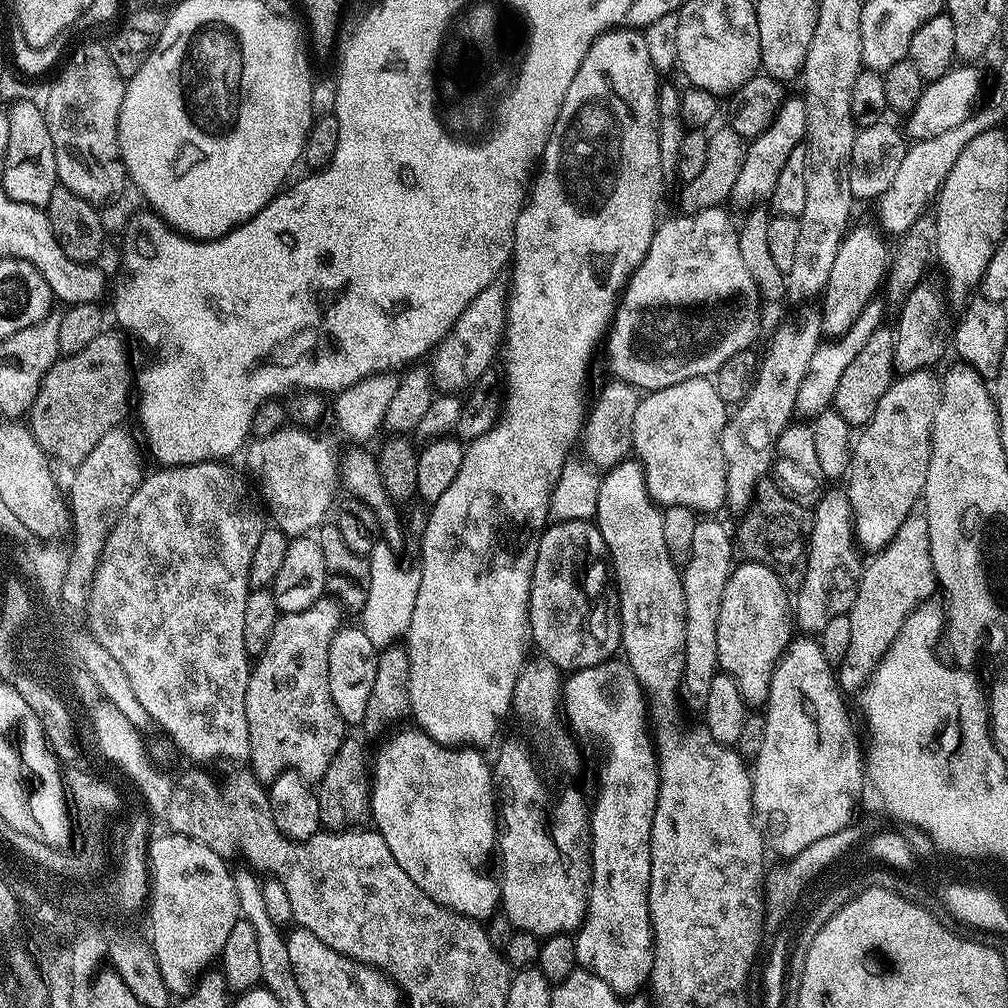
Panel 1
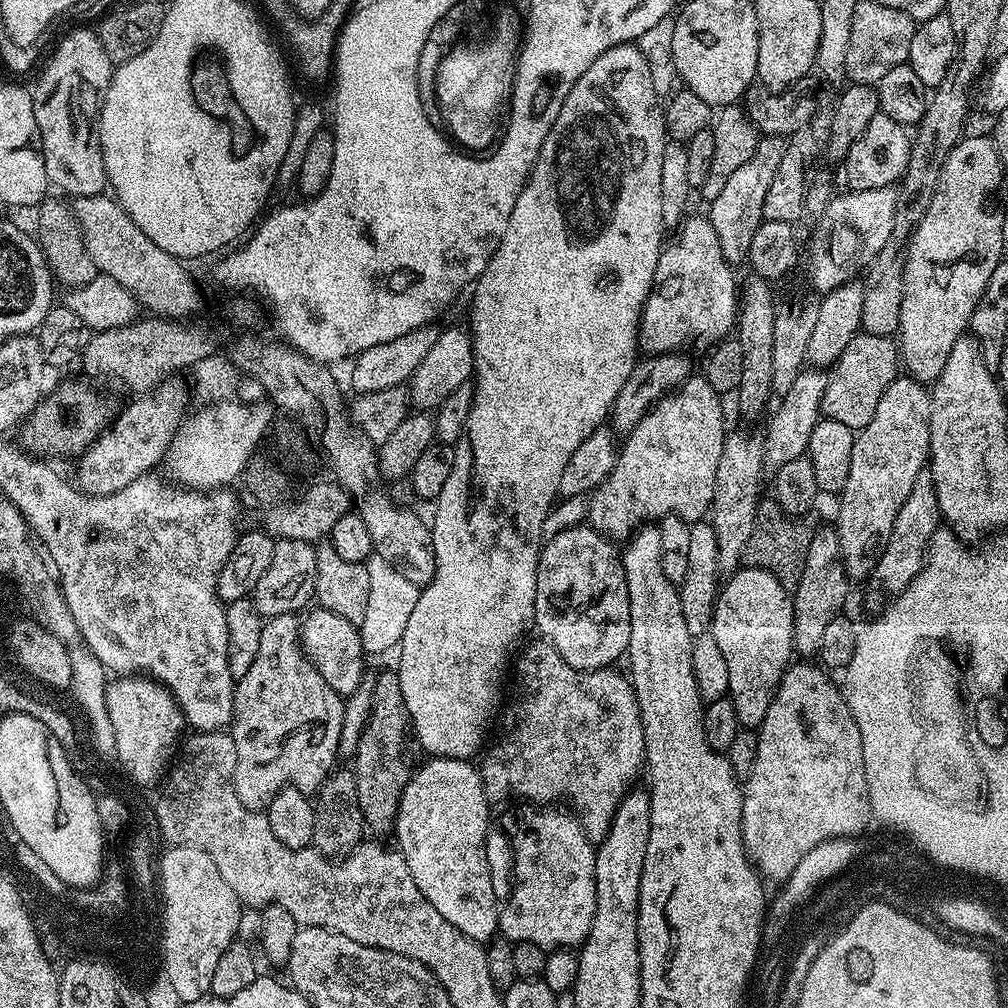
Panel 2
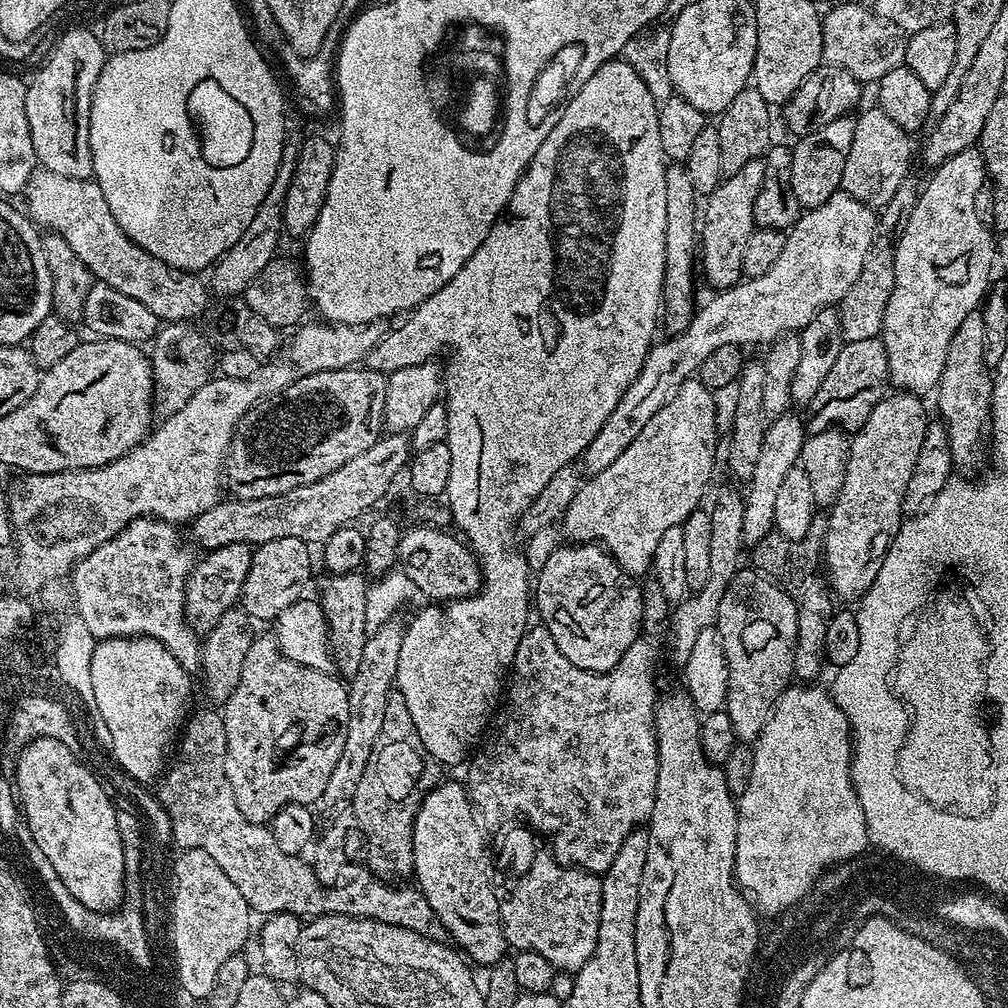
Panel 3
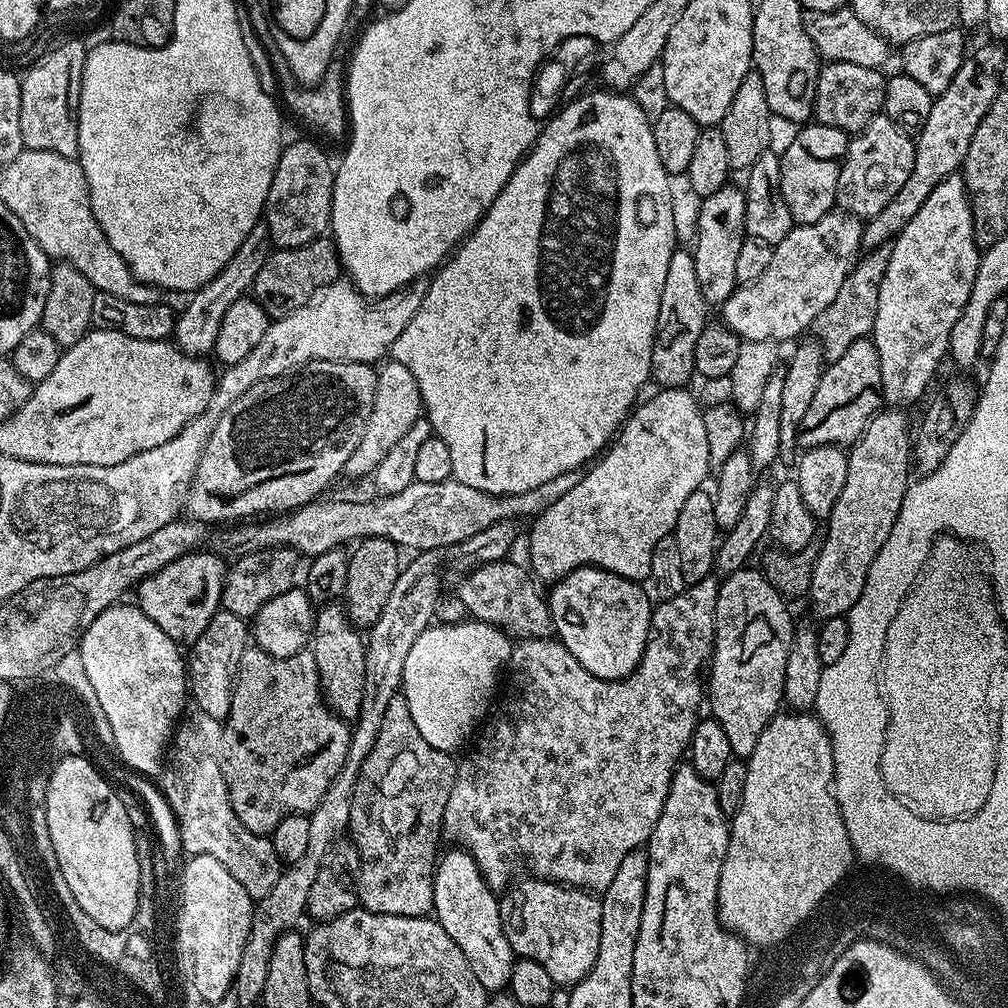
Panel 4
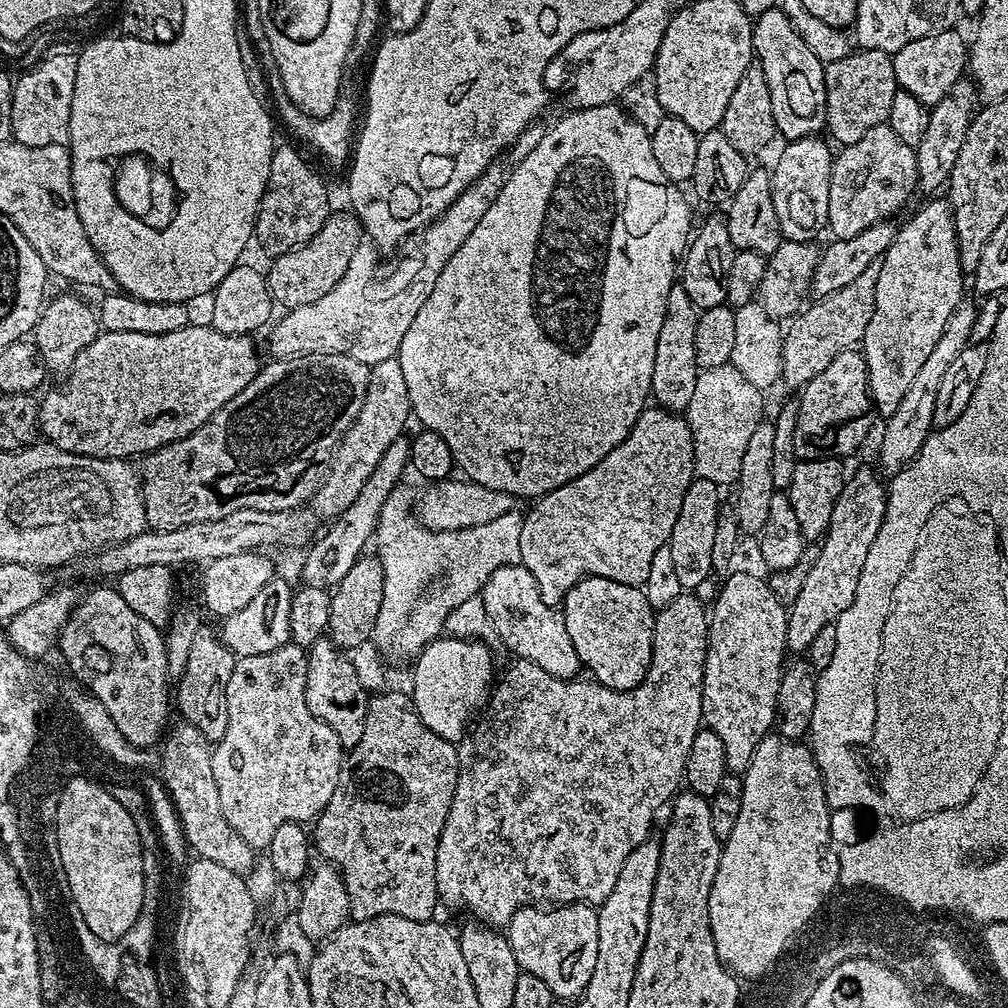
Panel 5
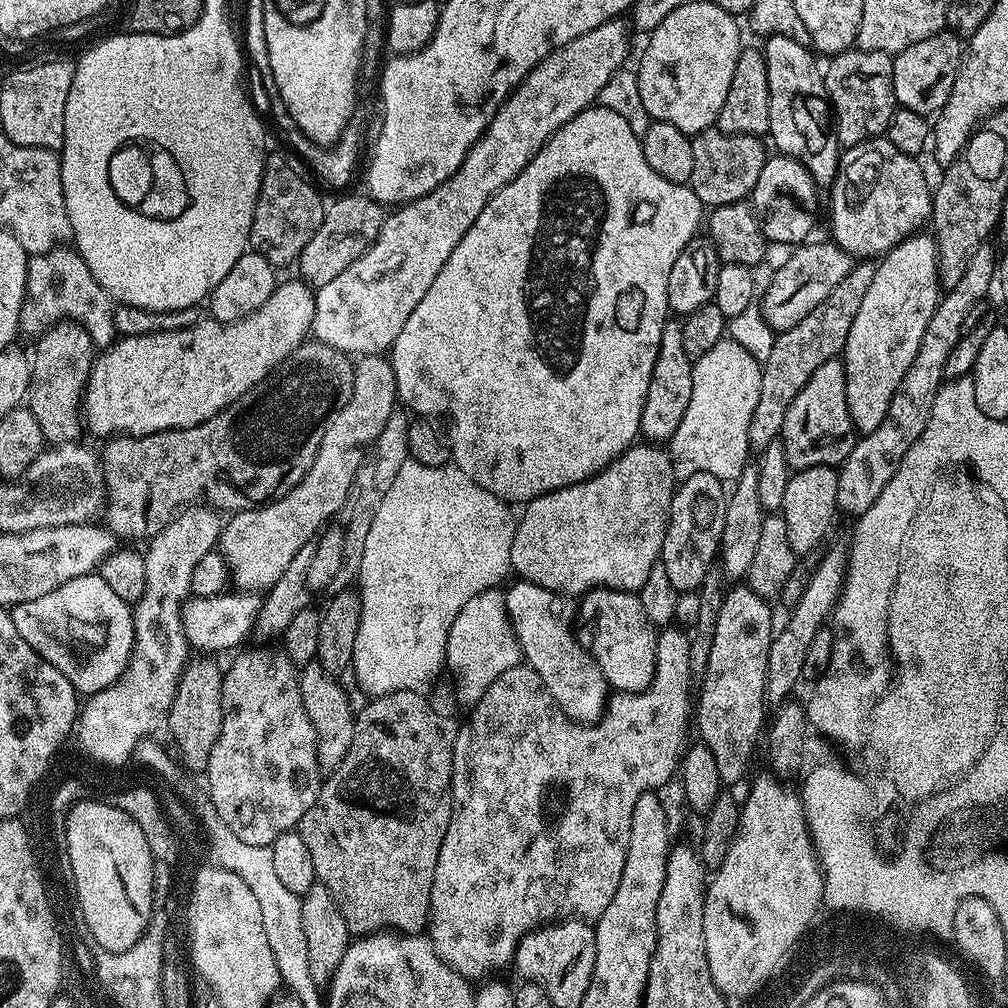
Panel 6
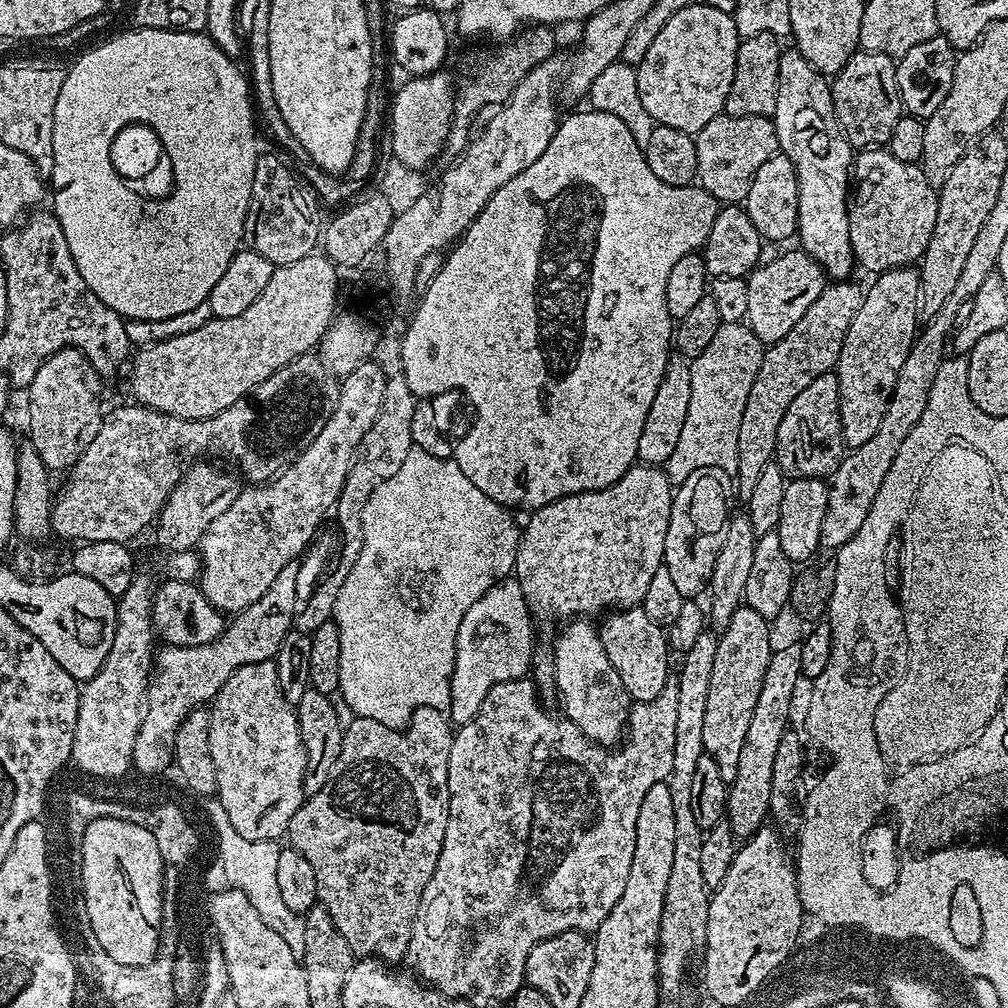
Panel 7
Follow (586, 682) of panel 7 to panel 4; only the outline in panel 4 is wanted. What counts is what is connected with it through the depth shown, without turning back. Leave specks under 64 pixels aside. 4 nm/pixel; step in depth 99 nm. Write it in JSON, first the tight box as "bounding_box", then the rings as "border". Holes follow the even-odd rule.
{"bounding_box":[458,559,553,640],"border":[[[511,559],[495,560],[492,564],[482,564],[473,567],[467,573],[468,576],[460,584],[458,595],[465,603],[467,615],[474,620],[480,620],[483,624],[494,624],[497,628],[511,634],[516,638],[531,638],[543,640],[553,635],[552,615],[548,609],[548,601],[536,587],[537,581],[530,575],[529,569],[520,564],[511,564]]]}

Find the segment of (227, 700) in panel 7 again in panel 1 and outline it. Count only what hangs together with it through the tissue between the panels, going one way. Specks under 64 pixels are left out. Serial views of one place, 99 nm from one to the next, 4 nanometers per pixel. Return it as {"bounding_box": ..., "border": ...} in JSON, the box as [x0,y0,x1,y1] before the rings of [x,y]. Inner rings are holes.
{"bounding_box":[246,600,346,782],"border":[[[315,600],[306,610],[277,615],[274,634],[266,642],[266,650],[251,665],[246,686],[246,722],[250,734],[247,763],[257,780],[271,782],[284,772],[298,772],[309,782],[318,782],[330,766],[330,758],[338,754],[338,746],[346,739],[346,725],[330,698],[328,677],[329,644],[342,627],[342,609],[335,600]]]}

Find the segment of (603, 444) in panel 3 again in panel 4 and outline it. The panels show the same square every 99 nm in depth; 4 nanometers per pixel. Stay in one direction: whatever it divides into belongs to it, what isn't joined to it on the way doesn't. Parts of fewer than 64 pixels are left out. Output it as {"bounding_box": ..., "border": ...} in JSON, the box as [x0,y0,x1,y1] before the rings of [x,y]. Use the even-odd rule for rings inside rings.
{"bounding_box":[210,210,864,558],"border":[[[833,210],[818,218],[813,224],[797,224],[772,249],[770,266],[762,278],[749,284],[742,284],[730,294],[730,298],[722,305],[722,323],[734,334],[738,334],[741,341],[765,340],[779,342],[778,340],[795,341],[801,334],[811,329],[812,323],[834,302],[838,290],[842,290],[842,282],[856,266],[856,261],[862,252],[860,239],[864,233],[864,224],[861,217],[851,216],[843,210]],[[580,470],[558,474],[558,478],[550,478],[550,482],[534,486],[534,490],[513,496],[491,496],[488,492],[474,490],[472,486],[466,486],[454,478],[446,482],[414,480],[401,493],[381,495],[376,500],[364,500],[361,504],[355,504],[352,500],[320,498],[301,508],[294,508],[287,514],[276,514],[259,522],[237,523],[217,531],[220,533],[213,538],[212,544],[210,540],[210,548],[224,558],[239,558],[267,548],[293,548],[301,557],[311,558],[331,548],[347,545],[347,540],[359,542],[367,536],[381,536],[390,538],[401,549],[416,548],[412,550],[417,553],[429,552],[435,548],[460,544],[466,538],[474,538],[478,530],[486,530],[486,526],[494,526],[494,522],[516,522],[519,516],[535,518],[554,506],[562,494],[578,486],[583,477],[584,472]]]}

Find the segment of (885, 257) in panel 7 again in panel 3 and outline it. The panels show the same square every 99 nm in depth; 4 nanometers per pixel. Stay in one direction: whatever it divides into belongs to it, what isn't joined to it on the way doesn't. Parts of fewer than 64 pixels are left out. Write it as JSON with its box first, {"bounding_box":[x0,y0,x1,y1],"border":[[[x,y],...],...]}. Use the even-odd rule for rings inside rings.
{"bounding_box":[842,106,912,210],"border":[[[871,106],[855,117],[854,142],[850,142],[850,154],[846,154],[846,170],[842,170],[843,191],[849,192],[858,202],[869,204],[874,210],[883,209],[894,198],[898,186],[909,179],[908,167],[912,164],[912,144],[909,133],[882,114],[879,106]]]}

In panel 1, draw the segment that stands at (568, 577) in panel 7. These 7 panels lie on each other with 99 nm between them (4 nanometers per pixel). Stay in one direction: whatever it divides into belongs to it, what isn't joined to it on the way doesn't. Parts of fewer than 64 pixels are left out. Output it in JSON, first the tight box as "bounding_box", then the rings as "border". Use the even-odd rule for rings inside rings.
{"bounding_box":[632,376,729,514],"border":[[[695,376],[686,382],[666,386],[657,392],[647,393],[634,410],[632,452],[644,469],[646,486],[652,499],[661,506],[677,504],[691,508],[697,514],[716,514],[725,507],[726,458],[722,458],[722,430],[728,421],[729,409],[718,398],[718,390],[711,379]]]}

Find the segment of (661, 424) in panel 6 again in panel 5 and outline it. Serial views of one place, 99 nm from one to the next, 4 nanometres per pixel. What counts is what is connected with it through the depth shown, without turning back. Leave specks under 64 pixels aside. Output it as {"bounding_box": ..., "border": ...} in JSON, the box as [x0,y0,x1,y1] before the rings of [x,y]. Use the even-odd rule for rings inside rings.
{"bounding_box":[651,286,701,413],"border":[[[673,286],[666,298],[666,314],[662,318],[662,330],[658,330],[658,347],[654,350],[654,374],[652,375],[651,399],[669,412],[683,413],[690,406],[696,379],[701,369],[696,366],[694,354],[694,330],[698,310],[686,290]]]}

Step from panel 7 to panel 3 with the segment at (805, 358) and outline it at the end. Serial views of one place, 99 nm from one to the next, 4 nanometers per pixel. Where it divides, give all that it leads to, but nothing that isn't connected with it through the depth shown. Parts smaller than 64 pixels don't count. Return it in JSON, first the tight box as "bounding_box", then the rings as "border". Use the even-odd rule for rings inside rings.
{"bounding_box":[838,178,921,342],"border":[[[909,178],[898,186],[898,191],[890,202],[884,205],[878,216],[876,237],[866,254],[866,262],[862,262],[862,274],[858,274],[854,286],[846,290],[838,305],[842,334],[847,342],[862,342],[862,338],[877,338],[883,333],[886,318],[886,302],[890,302],[890,290],[894,290],[894,254],[896,241],[900,231],[906,226],[910,214],[914,214],[914,206],[920,197],[921,185]]]}

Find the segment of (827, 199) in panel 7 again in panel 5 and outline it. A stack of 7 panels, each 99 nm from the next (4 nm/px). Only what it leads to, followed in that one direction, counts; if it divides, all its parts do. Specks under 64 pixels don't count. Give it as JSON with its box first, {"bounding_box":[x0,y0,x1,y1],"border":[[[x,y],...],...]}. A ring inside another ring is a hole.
{"bounding_box":[752,7,826,142],"border":[[[783,7],[771,8],[755,17],[752,51],[755,63],[760,64],[762,74],[766,74],[766,86],[770,86],[770,106],[774,110],[777,133],[788,142],[823,133],[826,128],[825,64],[814,58],[810,46],[806,46],[798,30],[790,26]]]}

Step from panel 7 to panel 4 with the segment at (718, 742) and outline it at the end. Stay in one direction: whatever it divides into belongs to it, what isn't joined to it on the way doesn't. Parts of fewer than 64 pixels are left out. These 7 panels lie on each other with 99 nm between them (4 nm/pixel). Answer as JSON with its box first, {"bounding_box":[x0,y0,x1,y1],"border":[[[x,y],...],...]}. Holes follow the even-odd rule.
{"bounding_box":[706,566,794,758],"border":[[[745,566],[739,568],[738,571],[723,577],[720,584],[720,593],[716,603],[716,638],[710,653],[710,669],[712,668],[712,673],[709,676],[707,673],[706,676],[706,700],[707,703],[708,700],[712,703],[711,715],[720,723],[722,730],[726,734],[726,739],[730,741],[730,750],[733,757],[747,758],[754,754],[754,746],[758,746],[758,738],[762,738],[762,730],[766,730],[766,726],[778,715],[784,704],[786,654],[790,654],[790,642],[792,641],[792,633],[794,631],[794,623],[792,624],[792,616],[788,613],[788,608],[790,608],[789,601],[785,600],[778,590],[774,590],[774,586],[770,586],[770,582],[766,582],[766,578],[755,567]]]}

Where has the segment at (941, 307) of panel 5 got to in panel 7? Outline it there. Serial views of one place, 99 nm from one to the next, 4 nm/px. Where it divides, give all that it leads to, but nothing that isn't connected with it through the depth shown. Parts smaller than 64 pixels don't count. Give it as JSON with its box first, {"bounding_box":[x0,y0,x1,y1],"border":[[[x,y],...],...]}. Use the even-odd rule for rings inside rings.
{"bounding_box":[834,267,922,449],"border":[[[915,267],[891,268],[889,272],[879,273],[873,280],[876,281],[872,285],[867,285],[864,301],[862,306],[858,306],[858,314],[854,314],[854,322],[850,322],[850,330],[846,330],[846,338],[834,369],[840,387],[842,434],[849,449],[862,446],[862,442],[870,442],[870,438],[874,438],[878,431],[882,414],[886,414],[886,406],[892,397],[894,382],[898,382],[898,370],[902,370],[902,362],[906,362],[906,354],[910,354],[910,346],[916,339],[916,319],[922,316],[920,274]]]}

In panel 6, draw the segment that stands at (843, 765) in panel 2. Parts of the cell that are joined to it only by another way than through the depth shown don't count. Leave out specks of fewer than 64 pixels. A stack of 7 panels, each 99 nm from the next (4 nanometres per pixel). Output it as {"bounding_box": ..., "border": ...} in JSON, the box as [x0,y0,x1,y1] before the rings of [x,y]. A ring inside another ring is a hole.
{"bounding_box":[704,775,824,998],"border":[[[771,775],[758,777],[748,797],[743,797],[740,832],[722,866],[715,869],[713,876],[716,877],[707,881],[704,894],[706,962],[710,962],[710,978],[714,978],[718,990],[728,998],[753,995],[756,980],[772,968],[772,960],[788,948],[788,940],[804,929],[804,920],[816,915],[824,899],[824,874],[819,870],[820,860],[812,845],[801,793],[783,784],[788,782],[779,775]]]}

